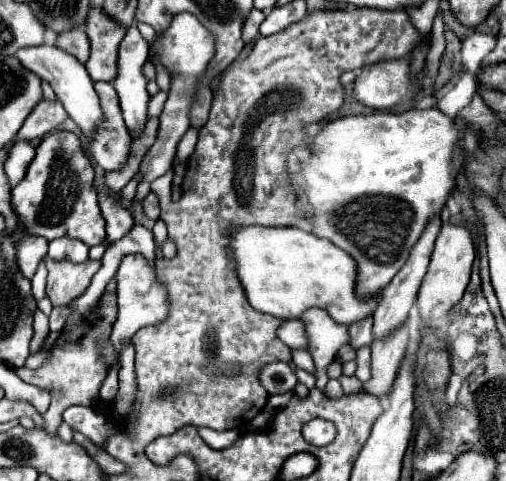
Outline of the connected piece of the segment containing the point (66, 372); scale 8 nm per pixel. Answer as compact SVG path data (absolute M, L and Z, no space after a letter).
M116 292L114 294L102 294L100 302L94 306L94 312L88 314L82 322L76 322L68 328L62 330L62 334L58 336L56 344L52 346L48 358L44 360L44 364L36 370L28 370L28 368L18 368L18 376L34 386L46 388L52 394L52 410L48 410L42 418L44 424L42 428L46 432L50 432L52 436L56 436L58 428L60 428L60 416L62 412L72 406L72 404L86 404L92 406L96 400L96 394L100 390L102 380L108 374L108 364L100 354L100 342L110 338L114 320L118 316L118 304L116 304Z

